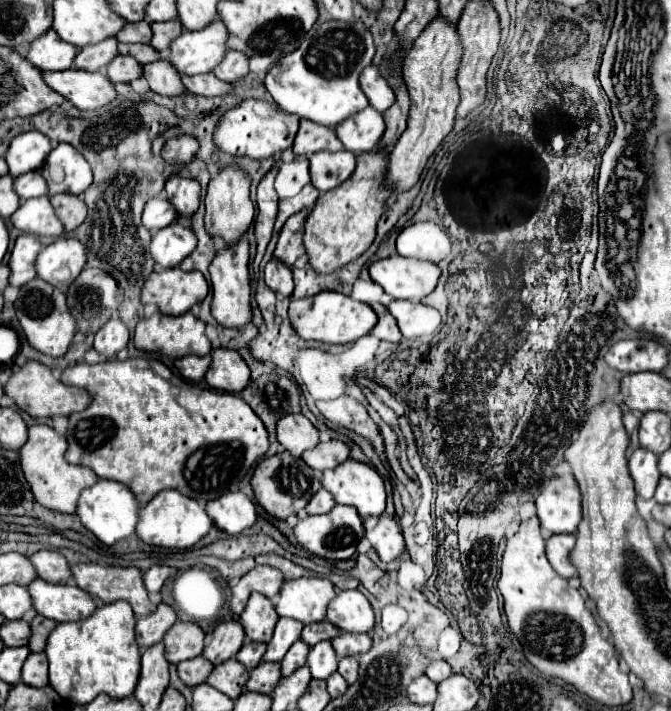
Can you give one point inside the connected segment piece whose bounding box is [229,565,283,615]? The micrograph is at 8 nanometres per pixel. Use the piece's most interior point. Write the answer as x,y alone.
264,579

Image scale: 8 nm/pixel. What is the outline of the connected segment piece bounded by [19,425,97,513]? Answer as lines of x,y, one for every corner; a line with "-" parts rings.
31,425
29,439
21,447
19,455
21,455
21,467
25,473
25,479
31,485
31,491
37,503
59,513
75,513
81,491
97,483
97,475
93,475
93,471
89,471
87,467
77,467
67,463
65,449
67,449
67,439
55,433
55,429
47,425

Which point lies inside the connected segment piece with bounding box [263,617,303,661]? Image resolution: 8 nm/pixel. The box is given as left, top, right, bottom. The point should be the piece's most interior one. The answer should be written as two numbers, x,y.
287,631

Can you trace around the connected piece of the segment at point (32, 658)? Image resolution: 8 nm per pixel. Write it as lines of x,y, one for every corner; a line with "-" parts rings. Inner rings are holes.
31,653
21,669
21,681
31,687
43,687
49,683
47,679
47,659
43,653

